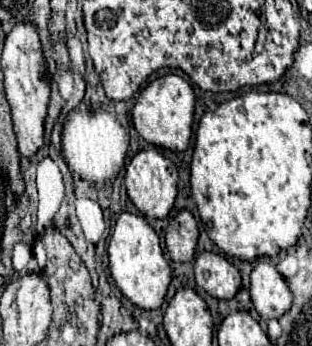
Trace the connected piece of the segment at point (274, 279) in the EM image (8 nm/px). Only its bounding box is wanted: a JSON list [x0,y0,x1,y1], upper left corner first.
[251,260,291,318]

